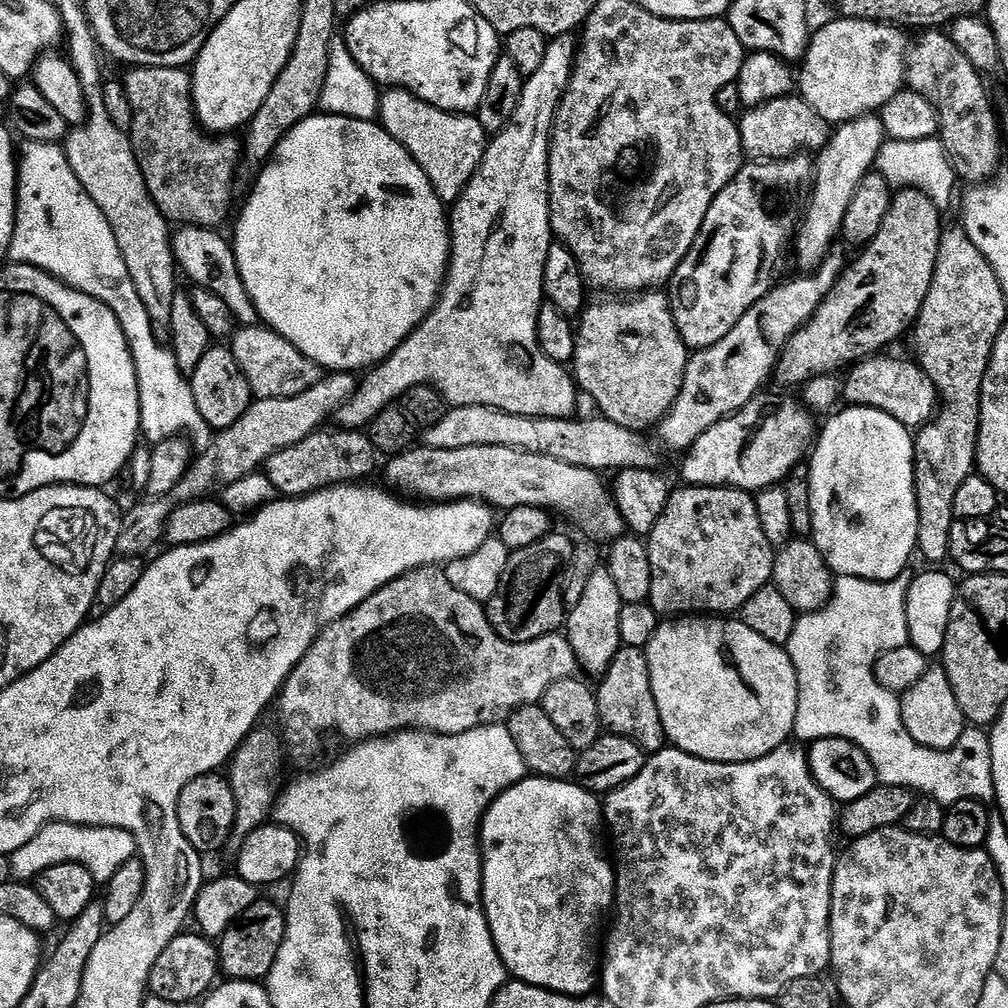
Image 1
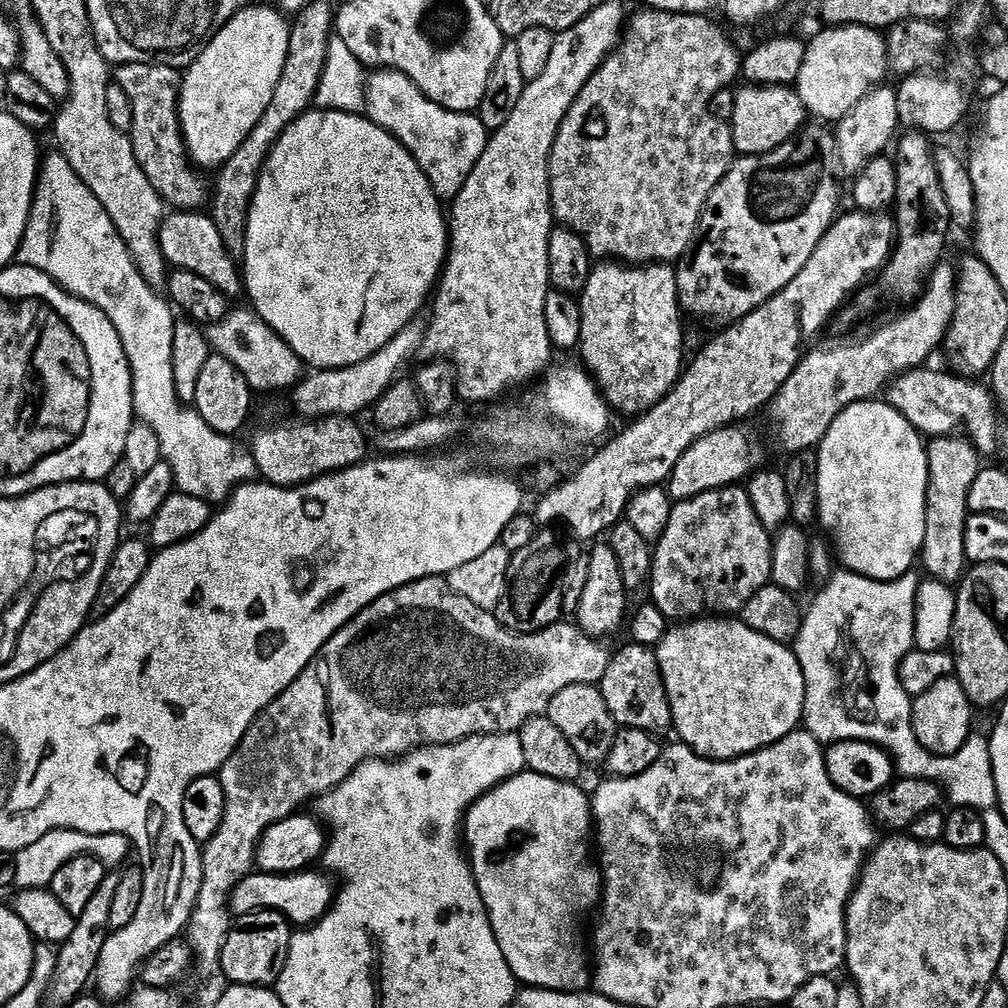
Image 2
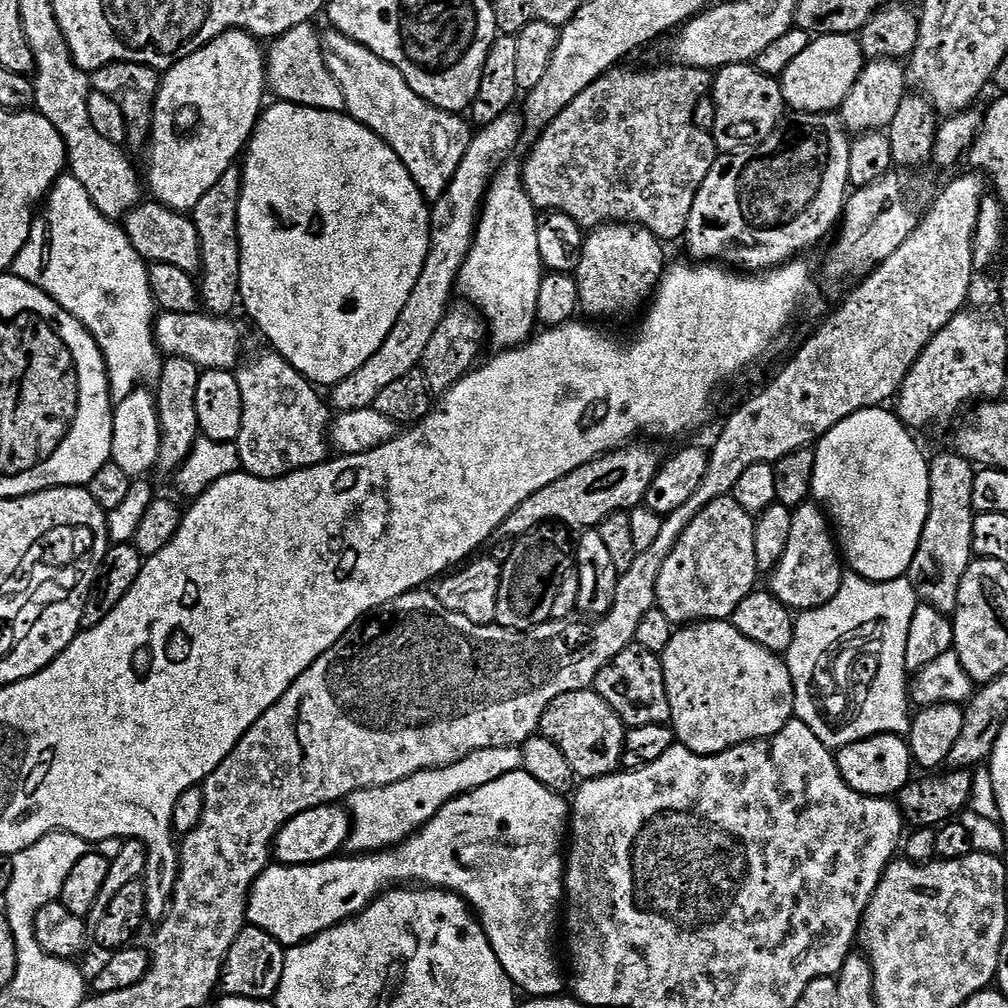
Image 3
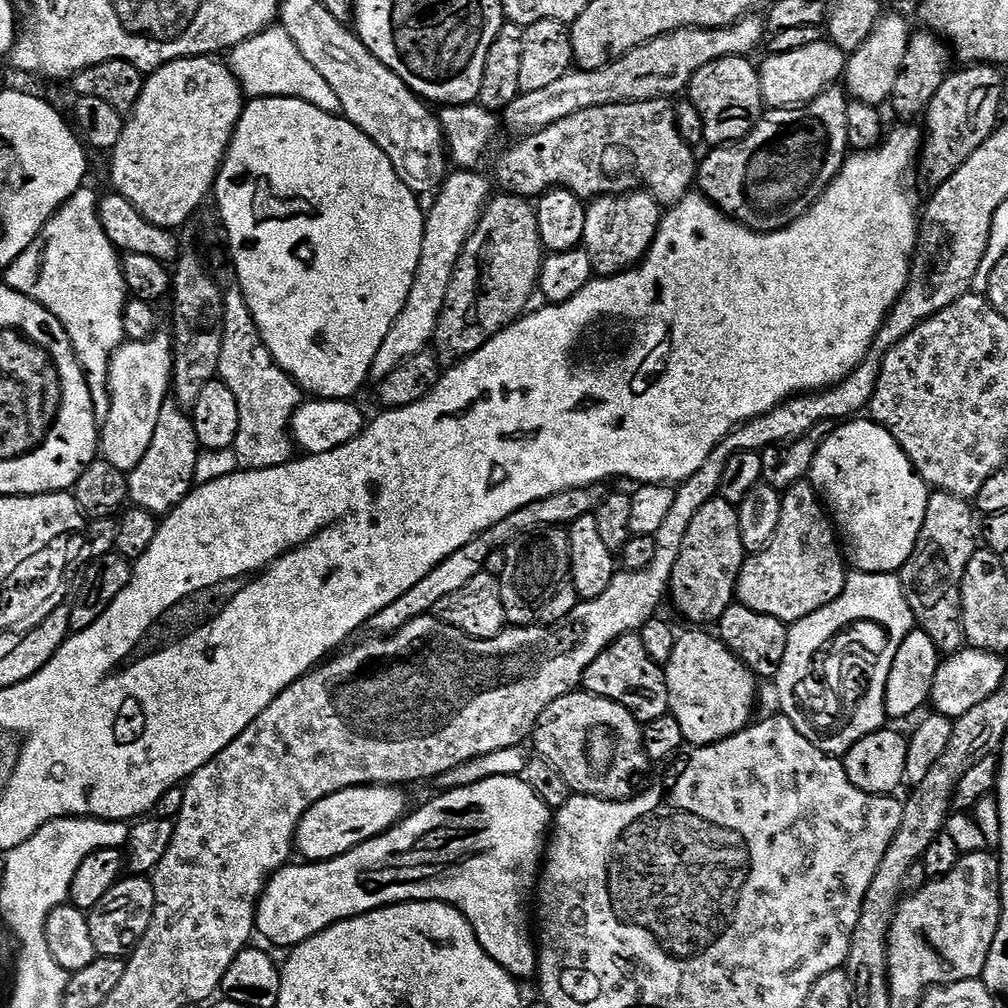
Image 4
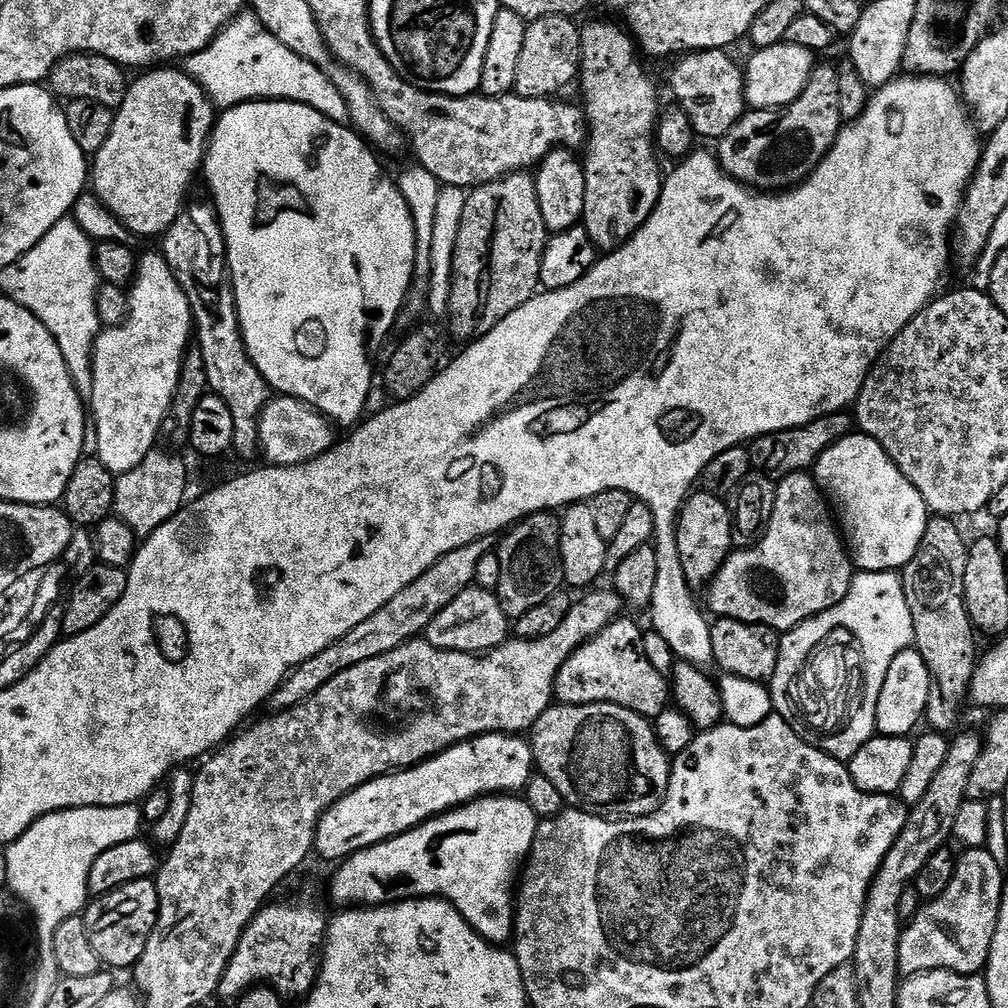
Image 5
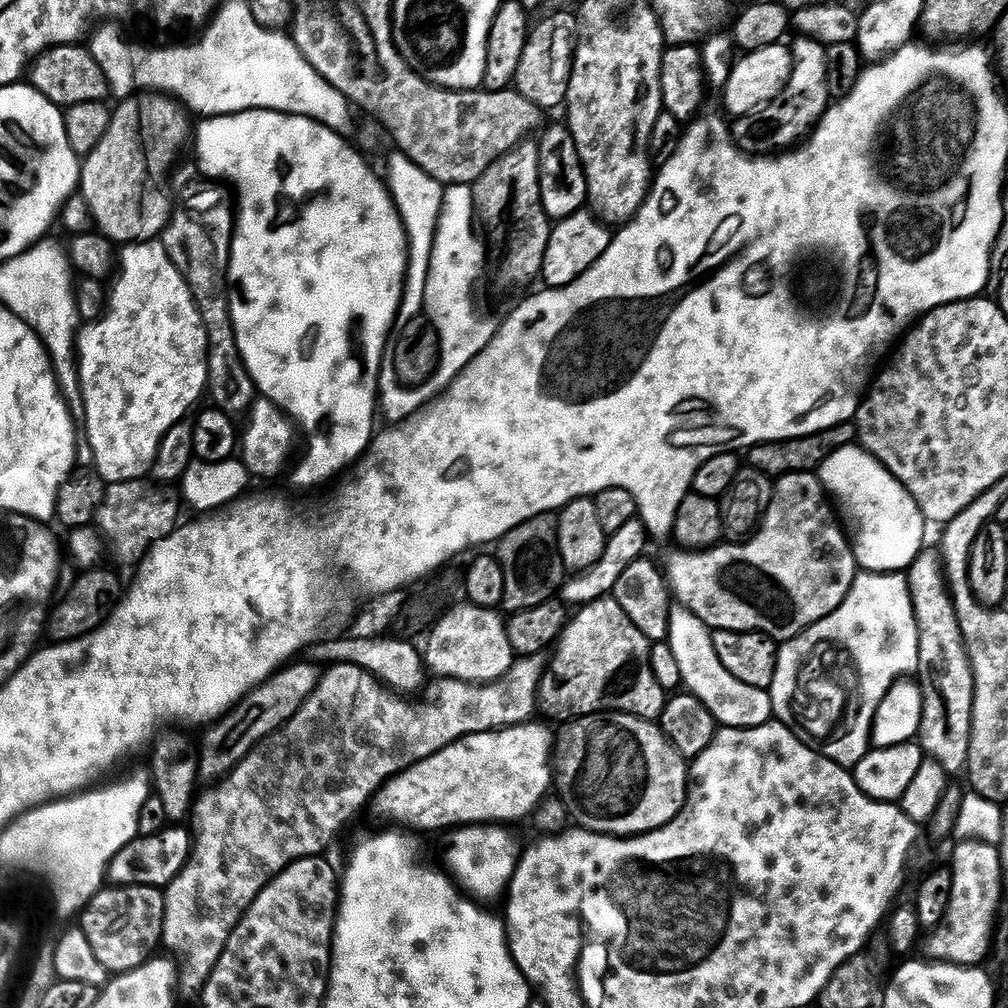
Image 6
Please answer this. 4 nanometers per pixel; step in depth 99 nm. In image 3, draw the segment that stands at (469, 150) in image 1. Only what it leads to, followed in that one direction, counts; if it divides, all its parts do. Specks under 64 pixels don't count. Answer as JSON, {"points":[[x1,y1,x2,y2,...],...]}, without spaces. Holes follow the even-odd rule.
{"points":[[332,30,329,33,329,36,325,35,322,40,324,61,328,63,330,74,342,90,347,115,366,125,392,147,394,154,398,154,398,158,406,166,406,170,410,170,425,200,429,202,439,200,440,195,448,188,448,183,454,178,462,158,466,158,466,150,474,135,469,121,463,115,444,112,433,104,427,104,421,96,414,94,414,90,410,90,406,78,394,66,390,66,385,60,378,58,370,50,366,50,361,44,346,38,340,32]]}

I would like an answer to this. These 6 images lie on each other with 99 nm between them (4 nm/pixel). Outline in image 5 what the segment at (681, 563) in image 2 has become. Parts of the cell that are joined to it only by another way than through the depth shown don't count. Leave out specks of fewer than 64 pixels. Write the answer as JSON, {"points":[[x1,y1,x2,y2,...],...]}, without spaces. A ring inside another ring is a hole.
{"points":[[696,490,684,501,680,519,676,522,678,558,682,558,682,570,686,570,686,582,693,590,711,585,720,567,727,562,734,551,732,543,732,513,727,499,703,490]]}

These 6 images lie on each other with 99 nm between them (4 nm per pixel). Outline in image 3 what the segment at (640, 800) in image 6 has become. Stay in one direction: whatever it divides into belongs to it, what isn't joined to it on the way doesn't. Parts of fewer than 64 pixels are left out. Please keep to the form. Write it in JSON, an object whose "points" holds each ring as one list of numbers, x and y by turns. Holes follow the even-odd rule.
{"points":[[594,690,571,692,554,698,554,702,550,702,542,714,539,731,550,738,550,742,554,742,562,754,566,754,566,762,570,762,573,773,581,781,610,776,621,767,626,725]]}

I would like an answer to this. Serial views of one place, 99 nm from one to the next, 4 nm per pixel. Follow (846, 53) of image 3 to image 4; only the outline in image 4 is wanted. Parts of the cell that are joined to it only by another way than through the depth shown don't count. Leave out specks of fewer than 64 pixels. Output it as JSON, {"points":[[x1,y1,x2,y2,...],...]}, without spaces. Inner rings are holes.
{"points":[[831,42,802,46,802,50,790,50,769,55,769,60,759,65,760,85,765,105,769,109,803,106,821,96,843,77,846,54]]}

